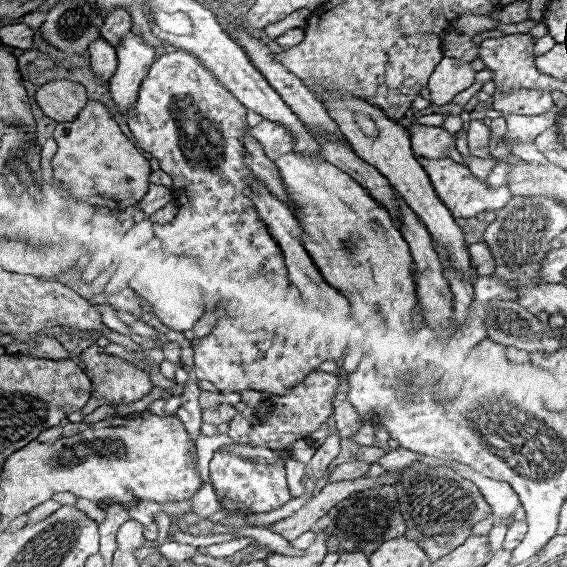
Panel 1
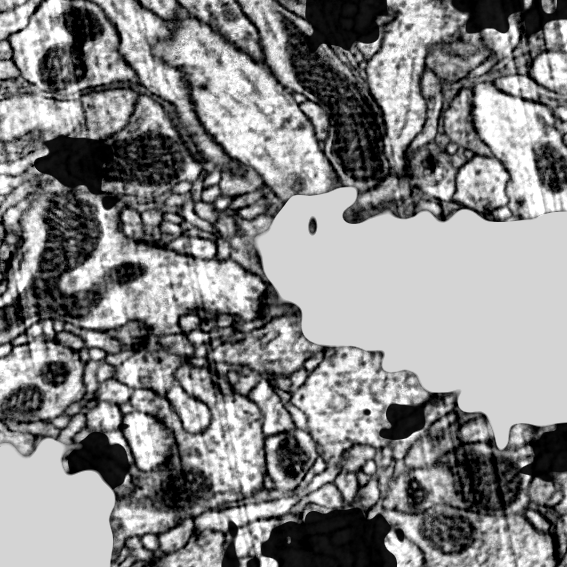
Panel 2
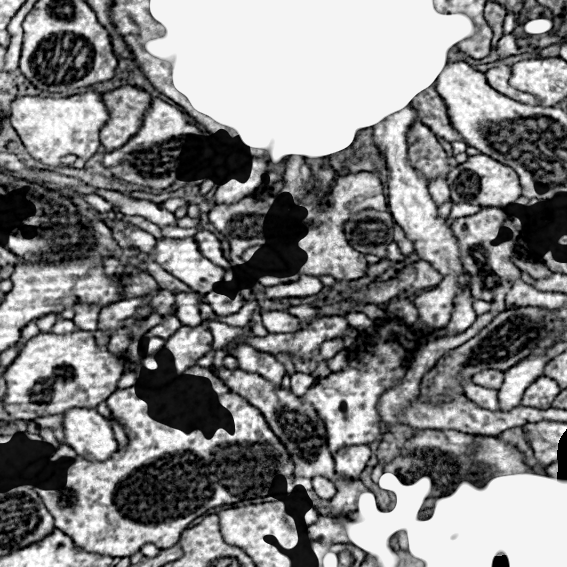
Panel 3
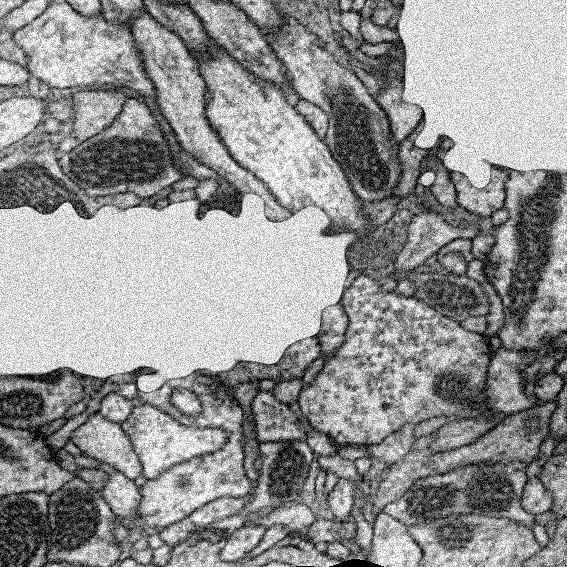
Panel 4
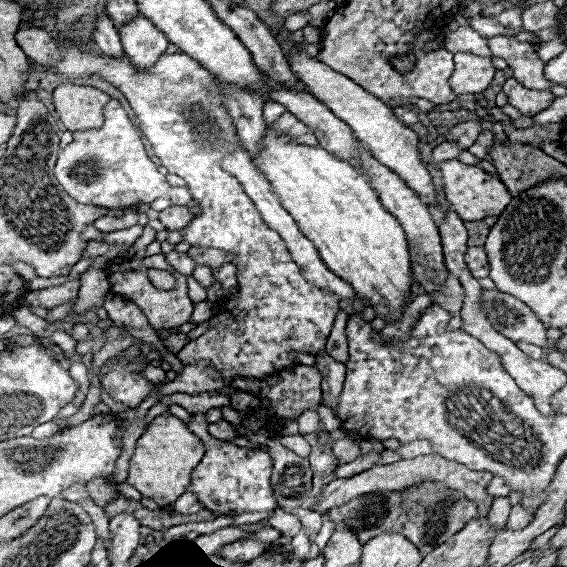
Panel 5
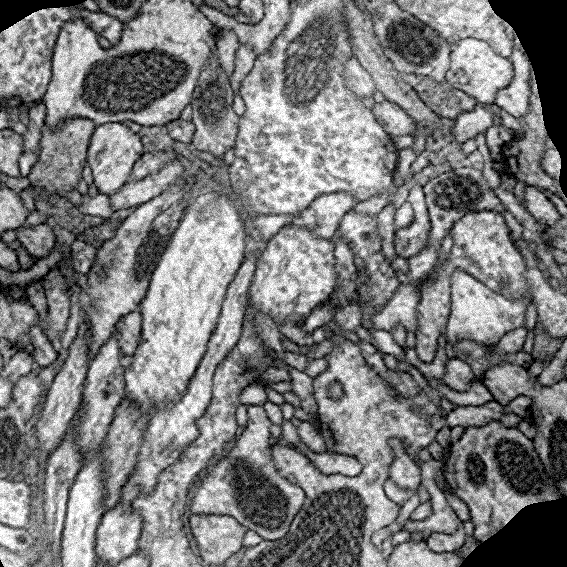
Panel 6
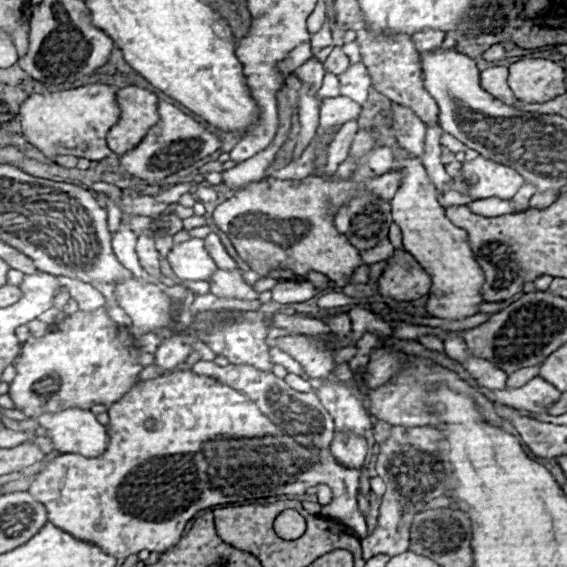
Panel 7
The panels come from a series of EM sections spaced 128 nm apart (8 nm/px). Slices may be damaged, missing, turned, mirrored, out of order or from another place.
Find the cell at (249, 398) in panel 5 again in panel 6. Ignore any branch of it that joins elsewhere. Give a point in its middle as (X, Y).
(404, 213)

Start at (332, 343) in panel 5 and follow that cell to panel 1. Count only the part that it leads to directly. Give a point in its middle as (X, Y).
(353, 358)

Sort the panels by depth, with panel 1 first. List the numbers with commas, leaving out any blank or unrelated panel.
1, 5, 6, 4, 2, 3, 7

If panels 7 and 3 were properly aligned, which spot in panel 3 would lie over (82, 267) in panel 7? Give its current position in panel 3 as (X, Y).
(82, 267)

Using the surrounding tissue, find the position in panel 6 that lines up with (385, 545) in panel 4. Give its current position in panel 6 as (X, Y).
(472, 75)

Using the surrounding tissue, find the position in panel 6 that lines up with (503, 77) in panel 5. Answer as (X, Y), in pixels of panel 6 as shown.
(0, 180)

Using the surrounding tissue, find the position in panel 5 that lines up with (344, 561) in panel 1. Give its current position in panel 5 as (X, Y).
(334, 558)

